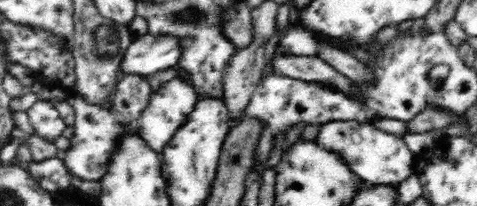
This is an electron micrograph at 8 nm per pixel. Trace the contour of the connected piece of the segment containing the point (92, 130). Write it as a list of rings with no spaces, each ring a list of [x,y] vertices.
[[[67,90],[67,102],[74,108],[75,120],[74,134],[70,139],[70,147],[66,150],[66,163],[68,173],[84,180],[100,182],[109,170],[109,163],[118,153],[122,139],[129,135],[132,128],[127,127],[117,118],[117,115],[106,107],[88,105],[77,92]]]

